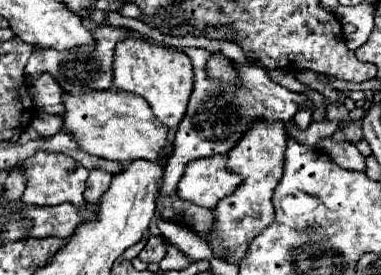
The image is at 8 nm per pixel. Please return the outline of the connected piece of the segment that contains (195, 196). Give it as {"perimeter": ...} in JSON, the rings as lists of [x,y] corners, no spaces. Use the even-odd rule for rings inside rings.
{"perimeter":[[[213,155],[189,163],[177,189],[183,199],[213,209],[221,199],[229,197],[241,183],[243,179],[227,169],[227,157]]]}

